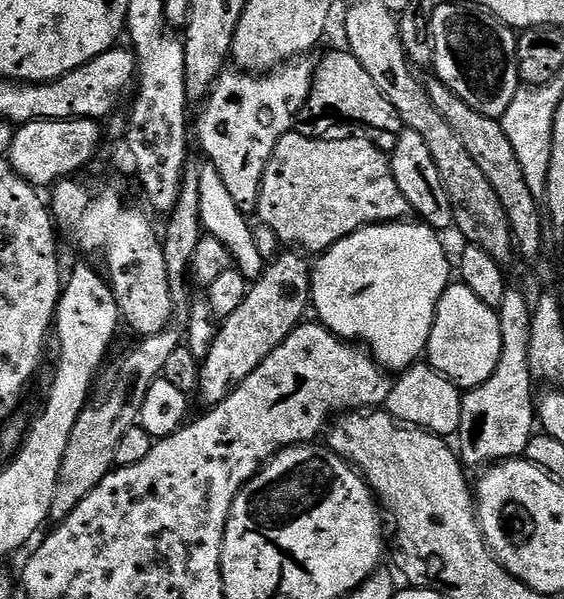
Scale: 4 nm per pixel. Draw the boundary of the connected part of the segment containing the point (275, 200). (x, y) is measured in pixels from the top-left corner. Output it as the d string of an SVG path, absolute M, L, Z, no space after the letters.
M291 132L280 139L268 160L256 213L280 241L290 245L287 247L302 252L311 250L314 256L318 256L357 230L409 219L412 211L408 200L404 200L404 192L400 192L400 184L396 184L396 176L392 176L389 157L374 142L361 136L329 142Z

